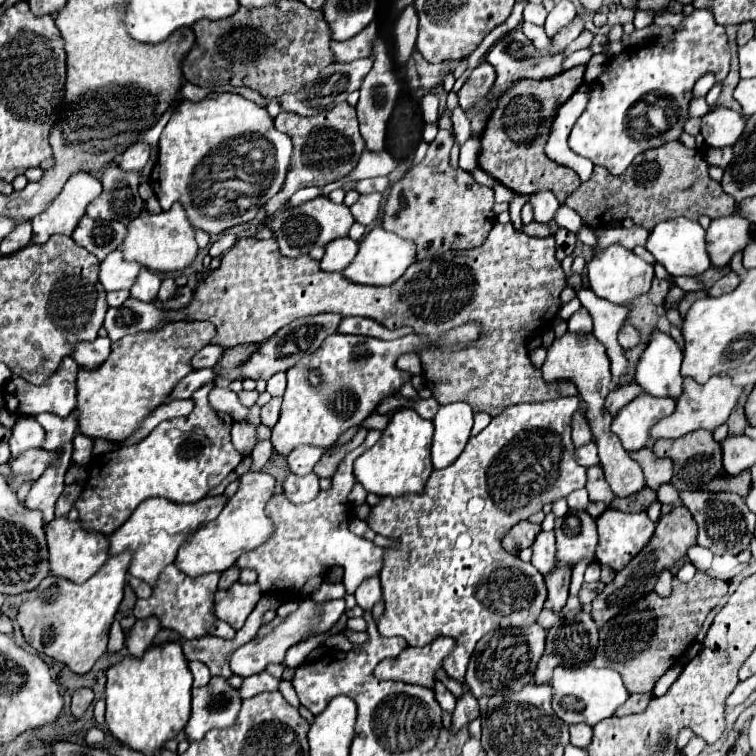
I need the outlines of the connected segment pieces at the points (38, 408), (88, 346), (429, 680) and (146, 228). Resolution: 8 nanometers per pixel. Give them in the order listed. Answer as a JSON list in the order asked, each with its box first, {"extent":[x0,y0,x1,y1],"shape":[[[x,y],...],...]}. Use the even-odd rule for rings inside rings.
[{"extent":[4,356,80,418],"shape":[[[66,356],[66,360],[62,360],[62,364],[58,366],[58,370],[42,386],[28,384],[26,380],[22,380],[22,378],[12,374],[10,380],[4,386],[6,408],[12,414],[34,410],[34,412],[54,412],[60,418],[70,416],[70,412],[76,408],[76,374],[78,374],[78,370],[80,370],[80,366],[70,356]]]},{"extent":[72,338,110,368],"shape":[[[96,338],[92,342],[82,342],[76,344],[72,350],[72,358],[82,366],[82,368],[96,368],[100,366],[110,354],[110,338]]]},{"extent":[374,636,454,686],"shape":[[[438,636],[424,648],[406,648],[394,658],[384,658],[376,668],[374,676],[380,680],[402,680],[418,686],[434,686],[434,672],[442,668],[444,656],[452,652],[454,640]]]},{"extent":[120,204,198,272],"shape":[[[172,204],[170,210],[160,214],[150,214],[148,210],[140,212],[130,224],[126,224],[126,236],[120,246],[124,260],[138,262],[140,266],[154,272],[174,272],[184,270],[196,258],[198,246],[194,240],[194,228],[186,220],[186,212],[182,204]]]}]

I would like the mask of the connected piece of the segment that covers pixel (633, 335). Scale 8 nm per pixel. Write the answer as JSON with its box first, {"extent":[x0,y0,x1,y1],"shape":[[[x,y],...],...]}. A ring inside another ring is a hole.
{"extent":[618,324,640,348],"shape":[[[630,324],[622,326],[622,330],[618,332],[618,342],[622,348],[632,348],[638,344],[638,340],[640,340],[640,334]]]}

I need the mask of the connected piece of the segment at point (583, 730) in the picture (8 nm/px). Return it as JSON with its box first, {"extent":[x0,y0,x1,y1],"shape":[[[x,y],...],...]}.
{"extent":[568,724,592,748],"shape":[[[572,724],[568,726],[568,730],[570,730],[570,744],[578,748],[586,748],[586,744],[590,744],[592,728],[588,724]]]}

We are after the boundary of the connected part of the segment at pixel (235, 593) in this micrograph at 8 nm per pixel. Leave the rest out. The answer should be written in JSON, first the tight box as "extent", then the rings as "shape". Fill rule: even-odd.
{"extent":[214,582,262,630],"shape":[[[236,582],[228,590],[216,590],[214,594],[214,616],[226,624],[230,624],[234,630],[240,630],[258,604],[262,596],[260,586],[254,584],[242,584]]]}

